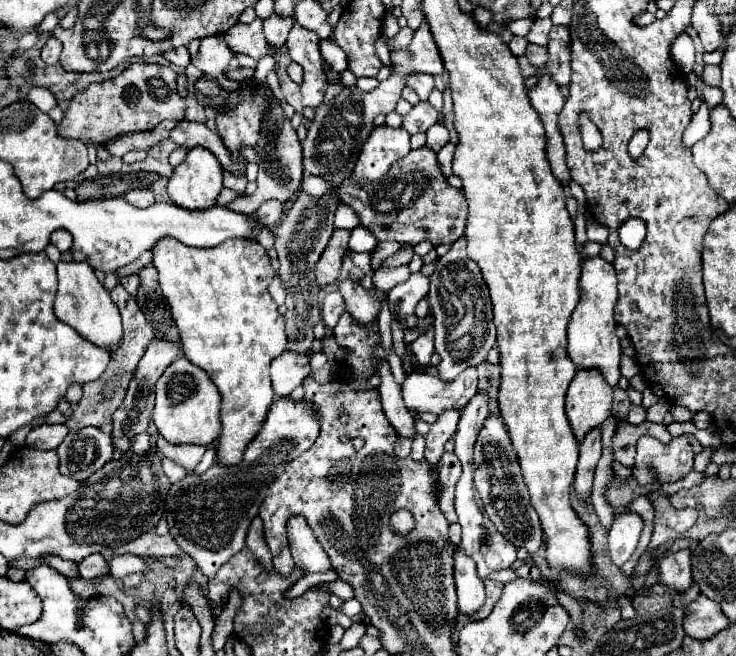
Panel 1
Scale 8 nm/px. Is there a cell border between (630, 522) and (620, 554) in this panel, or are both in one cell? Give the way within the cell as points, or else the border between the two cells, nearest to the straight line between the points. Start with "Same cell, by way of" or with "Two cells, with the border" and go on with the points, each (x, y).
Same cell, by way of (628, 540)

